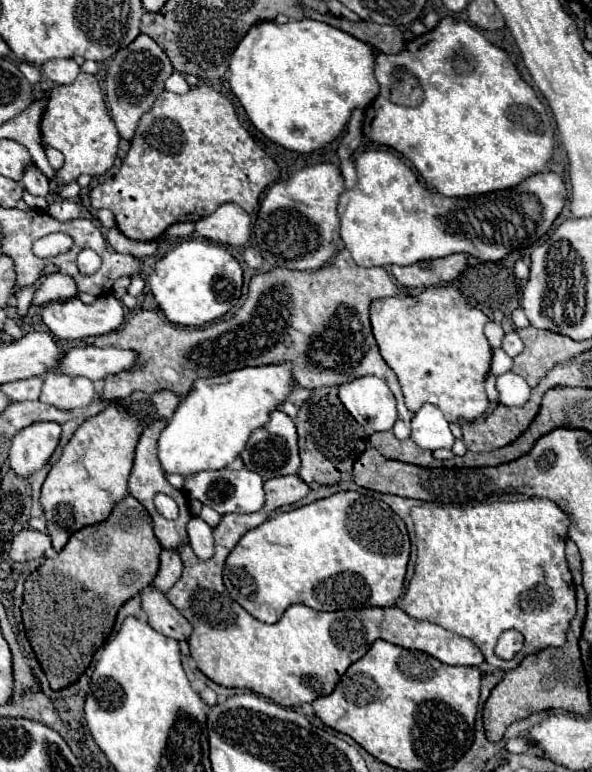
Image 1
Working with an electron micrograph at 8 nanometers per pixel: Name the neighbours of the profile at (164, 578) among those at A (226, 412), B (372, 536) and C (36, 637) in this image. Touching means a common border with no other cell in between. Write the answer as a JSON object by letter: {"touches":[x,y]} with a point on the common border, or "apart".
{"A":"apart","B":"apart","C":{"touches":[158,568]}}

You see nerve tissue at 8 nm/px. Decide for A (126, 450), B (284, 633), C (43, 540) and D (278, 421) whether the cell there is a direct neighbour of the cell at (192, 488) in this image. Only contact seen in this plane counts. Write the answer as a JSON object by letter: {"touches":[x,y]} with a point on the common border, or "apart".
{"A":"apart","B":{"touches":[253,511]},"C":"apart","D":{"touches":[254,471]}}

